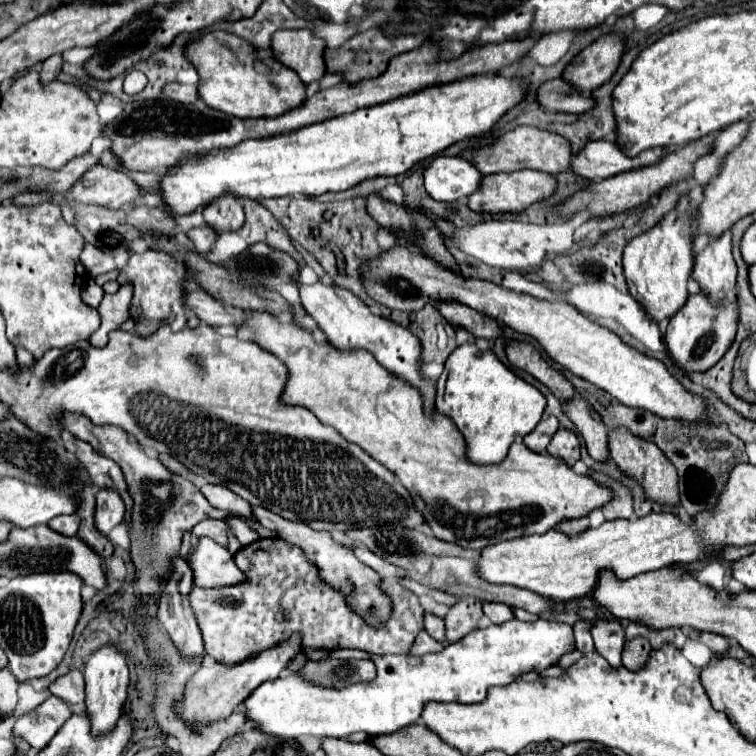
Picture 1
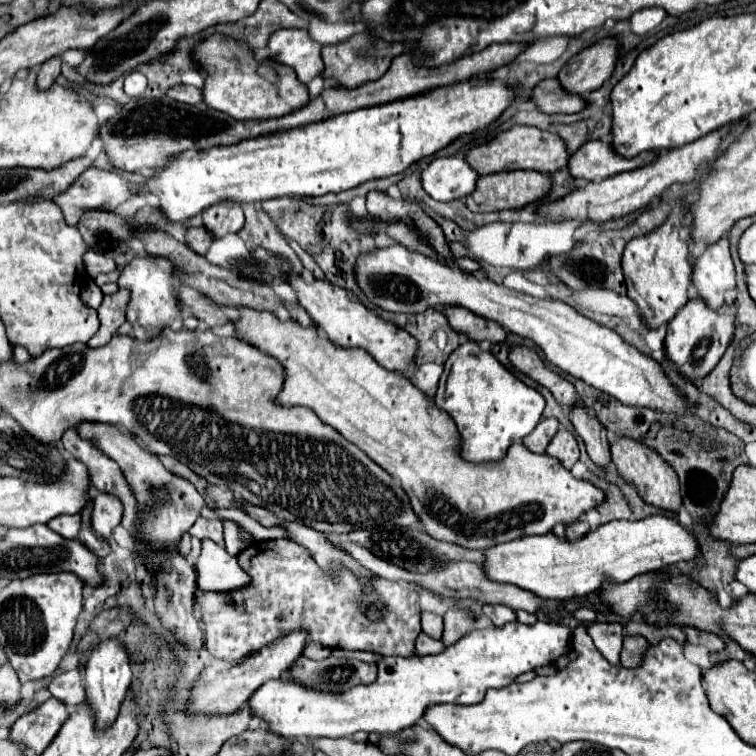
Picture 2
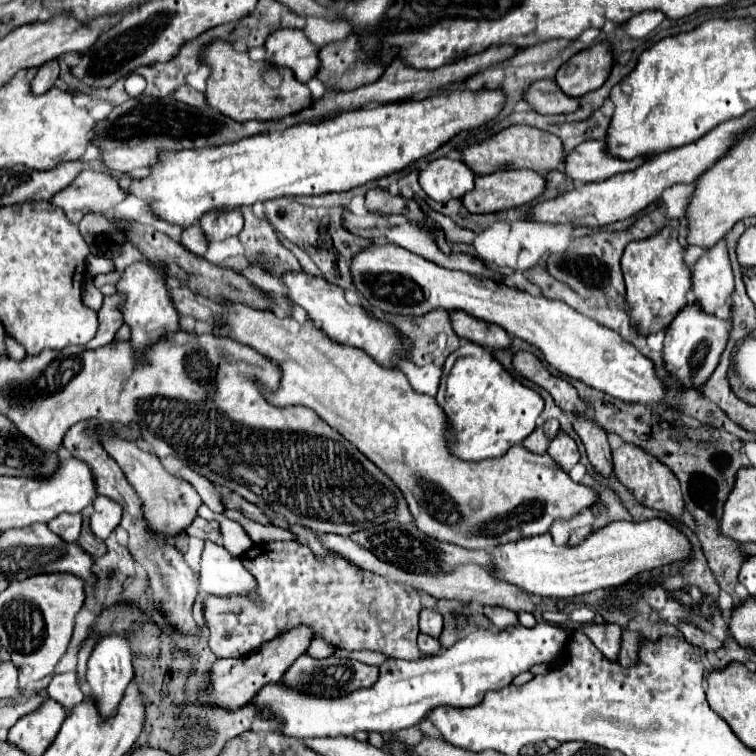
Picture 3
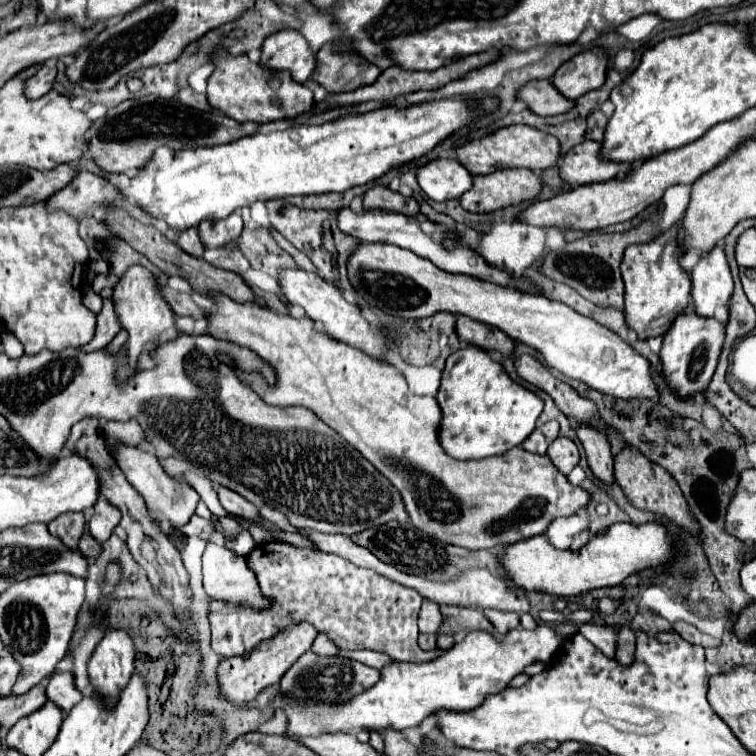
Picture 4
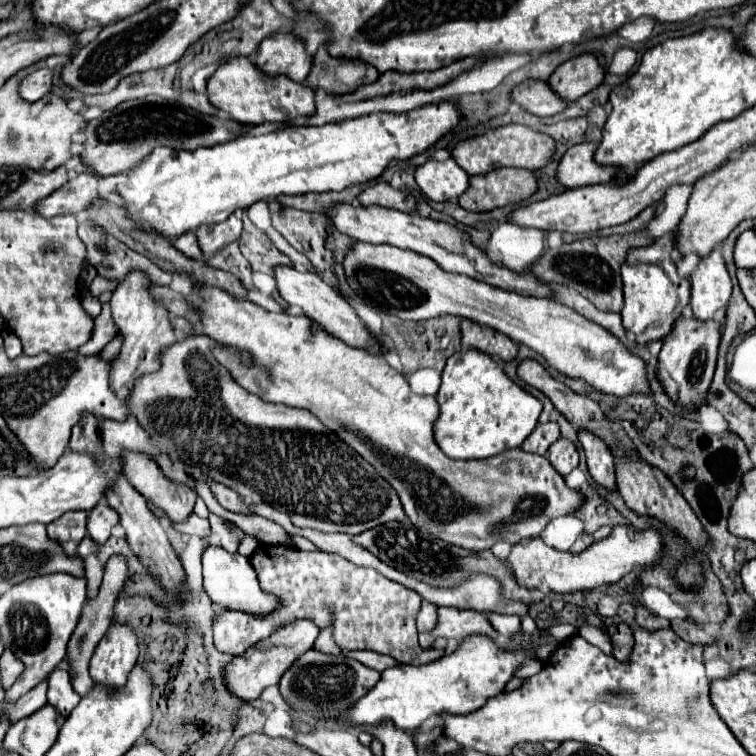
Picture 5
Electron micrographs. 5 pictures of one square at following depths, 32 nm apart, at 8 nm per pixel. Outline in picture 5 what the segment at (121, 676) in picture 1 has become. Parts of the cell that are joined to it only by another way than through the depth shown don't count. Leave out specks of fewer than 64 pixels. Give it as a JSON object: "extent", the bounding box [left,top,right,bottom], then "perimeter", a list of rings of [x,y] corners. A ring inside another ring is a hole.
{"extent":[90,624,138,686],"perimeter":[[[112,624],[90,660],[96,684],[122,686],[138,660],[138,634],[128,624]]]}

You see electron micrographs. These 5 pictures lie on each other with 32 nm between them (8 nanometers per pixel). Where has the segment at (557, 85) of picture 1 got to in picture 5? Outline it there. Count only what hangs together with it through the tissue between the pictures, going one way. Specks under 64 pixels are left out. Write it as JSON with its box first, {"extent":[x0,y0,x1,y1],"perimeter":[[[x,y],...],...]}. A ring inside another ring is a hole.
{"extent":[510,80,566,116],"perimeter":[[[526,80],[518,84],[512,90],[510,100],[534,116],[554,116],[566,108],[566,102],[562,98],[558,100],[552,88],[542,80]]]}

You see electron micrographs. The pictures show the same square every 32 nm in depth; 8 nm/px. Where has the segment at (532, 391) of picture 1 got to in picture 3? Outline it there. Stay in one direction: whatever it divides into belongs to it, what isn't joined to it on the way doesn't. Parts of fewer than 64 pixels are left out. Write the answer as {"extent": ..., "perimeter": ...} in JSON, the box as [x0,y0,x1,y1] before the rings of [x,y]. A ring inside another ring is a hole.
{"extent":[436,342,544,460],"perimeter":[[[468,342],[446,358],[436,402],[450,424],[448,450],[460,460],[504,456],[508,448],[520,444],[536,428],[536,418],[544,410],[538,392],[516,382],[486,348]]]}

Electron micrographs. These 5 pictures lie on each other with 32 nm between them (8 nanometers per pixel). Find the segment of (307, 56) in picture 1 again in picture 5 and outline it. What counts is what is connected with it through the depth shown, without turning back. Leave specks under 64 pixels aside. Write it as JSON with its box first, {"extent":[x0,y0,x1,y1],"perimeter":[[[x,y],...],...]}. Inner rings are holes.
{"extent":[256,34,312,82],"perimeter":[[[278,34],[260,42],[256,66],[268,76],[284,74],[290,80],[304,82],[312,68],[312,58],[296,34]]]}

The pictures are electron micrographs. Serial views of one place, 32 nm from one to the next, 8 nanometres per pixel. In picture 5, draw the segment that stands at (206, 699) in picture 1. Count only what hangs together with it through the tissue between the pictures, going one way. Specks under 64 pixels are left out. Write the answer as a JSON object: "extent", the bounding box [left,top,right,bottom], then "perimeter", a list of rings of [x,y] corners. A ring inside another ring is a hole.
{"extent":[226,620,320,702],"perimeter":[[[294,620],[282,628],[278,628],[272,636],[260,640],[258,644],[254,644],[248,652],[244,652],[242,656],[236,656],[228,666],[226,666],[226,682],[228,682],[228,690],[250,702],[250,700],[256,700],[260,696],[260,692],[266,688],[266,686],[272,686],[272,684],[278,684],[280,676],[288,670],[290,664],[294,664],[298,660],[298,656],[302,656],[304,652],[312,650],[316,638],[320,634],[320,628],[312,622],[312,620]]]}

